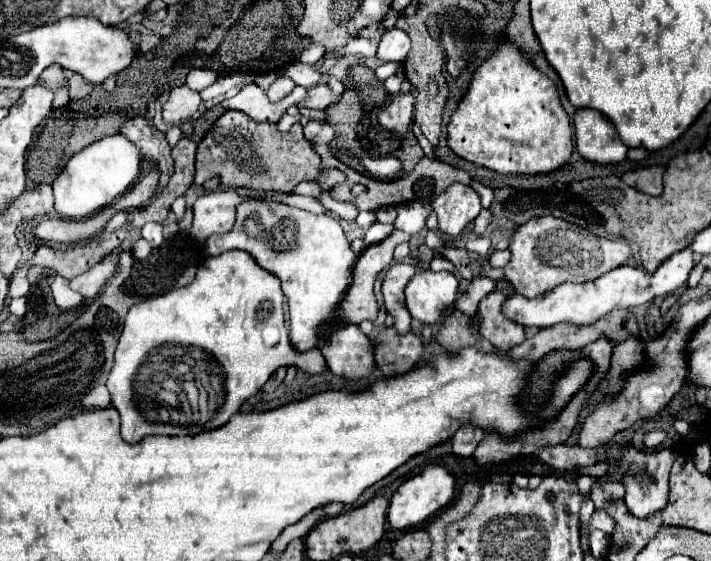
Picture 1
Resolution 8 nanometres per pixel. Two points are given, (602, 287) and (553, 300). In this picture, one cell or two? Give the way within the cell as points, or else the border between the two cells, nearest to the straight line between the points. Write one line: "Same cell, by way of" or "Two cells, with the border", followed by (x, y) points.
Same cell, by way of (603, 291)

